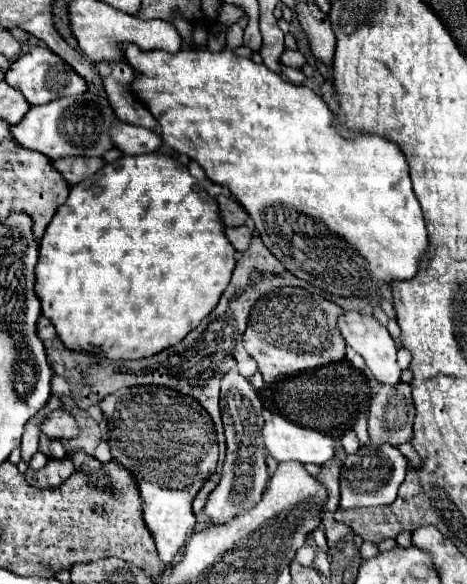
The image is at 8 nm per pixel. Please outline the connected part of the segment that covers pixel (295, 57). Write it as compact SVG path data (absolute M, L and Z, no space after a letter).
M286 51L280 61L288 67L294 67L294 69L302 69L306 65L306 57L300 53L300 51Z

